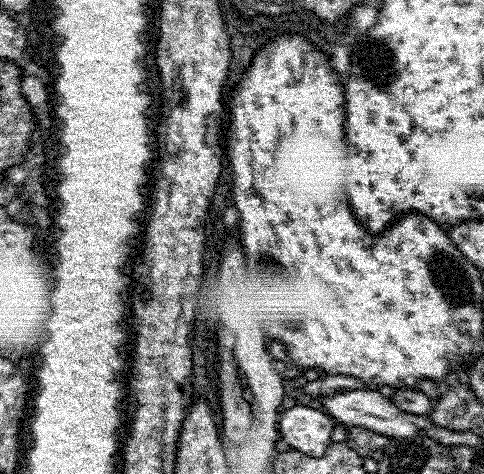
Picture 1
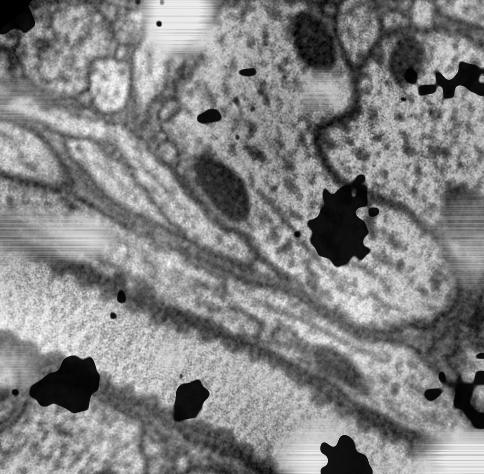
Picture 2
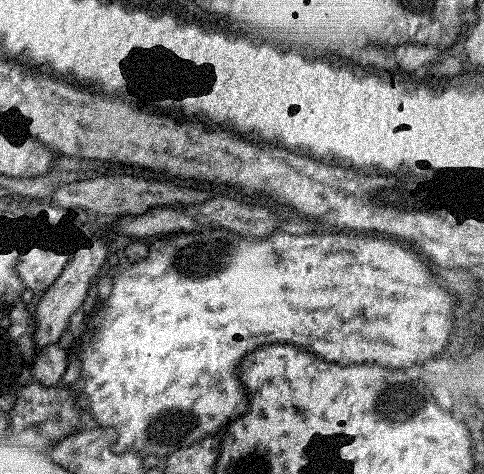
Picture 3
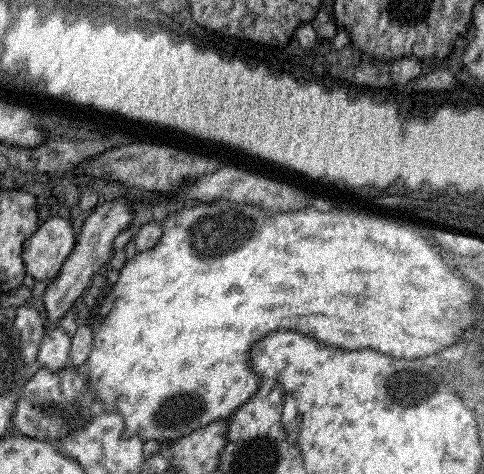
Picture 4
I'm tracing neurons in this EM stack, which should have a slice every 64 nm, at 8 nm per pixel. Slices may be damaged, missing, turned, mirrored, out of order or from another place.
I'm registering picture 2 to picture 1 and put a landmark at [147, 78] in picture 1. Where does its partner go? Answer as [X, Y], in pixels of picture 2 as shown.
[332, 399]

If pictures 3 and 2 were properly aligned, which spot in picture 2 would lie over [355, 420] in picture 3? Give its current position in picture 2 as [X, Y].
[449, 175]

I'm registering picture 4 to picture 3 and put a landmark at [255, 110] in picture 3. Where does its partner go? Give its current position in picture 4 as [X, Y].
[247, 140]

